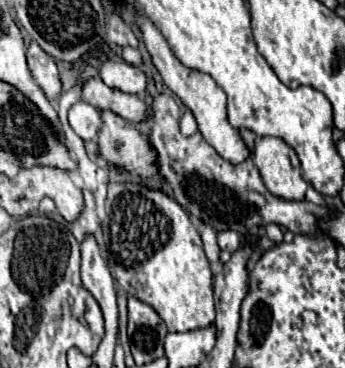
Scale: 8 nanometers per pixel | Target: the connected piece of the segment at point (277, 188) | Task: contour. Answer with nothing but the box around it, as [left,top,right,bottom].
[254,138,308,200]

